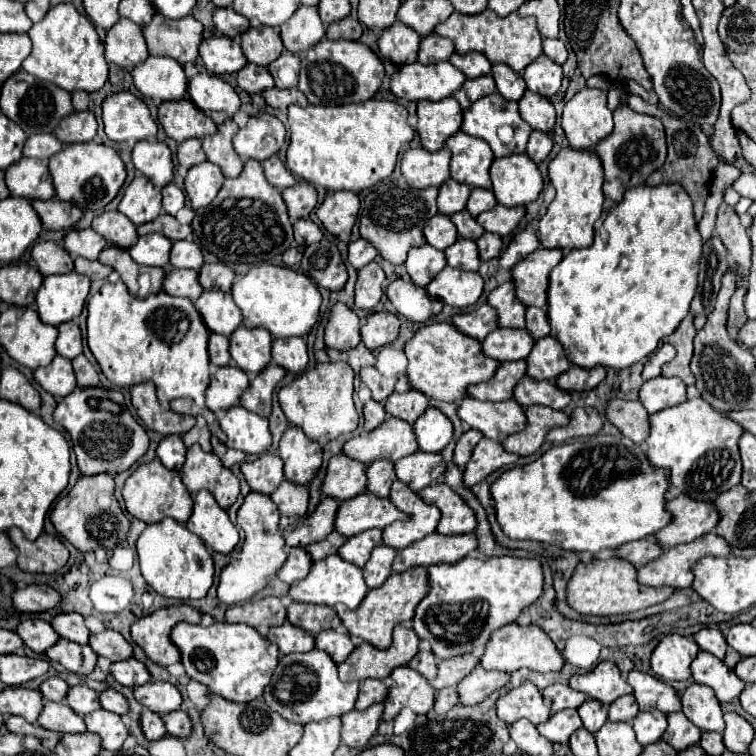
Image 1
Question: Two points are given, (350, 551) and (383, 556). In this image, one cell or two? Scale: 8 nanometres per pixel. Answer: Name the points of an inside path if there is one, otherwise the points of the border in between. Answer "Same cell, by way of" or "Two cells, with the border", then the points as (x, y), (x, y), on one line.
Two cells, with the border (362, 567), (365, 566), (365, 564), (369, 561), (372, 551), (376, 549), (377, 546), (383, 544)

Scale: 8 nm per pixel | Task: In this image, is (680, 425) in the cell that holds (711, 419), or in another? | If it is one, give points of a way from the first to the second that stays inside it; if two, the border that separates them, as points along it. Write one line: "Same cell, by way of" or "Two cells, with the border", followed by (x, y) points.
Same cell, by way of (696, 421)

